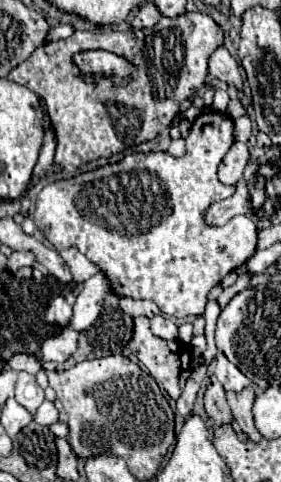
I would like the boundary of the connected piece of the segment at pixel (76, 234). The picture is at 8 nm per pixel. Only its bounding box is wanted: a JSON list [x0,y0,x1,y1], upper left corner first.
[35,114,257,318]

